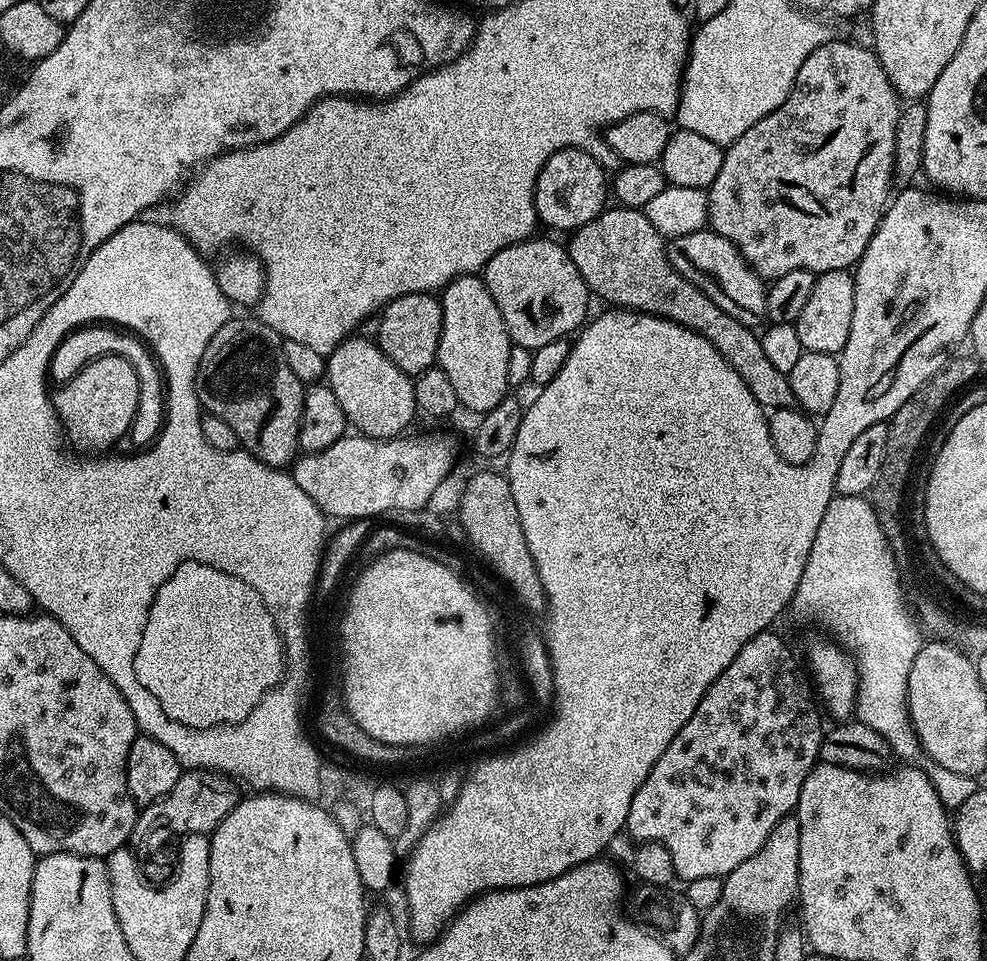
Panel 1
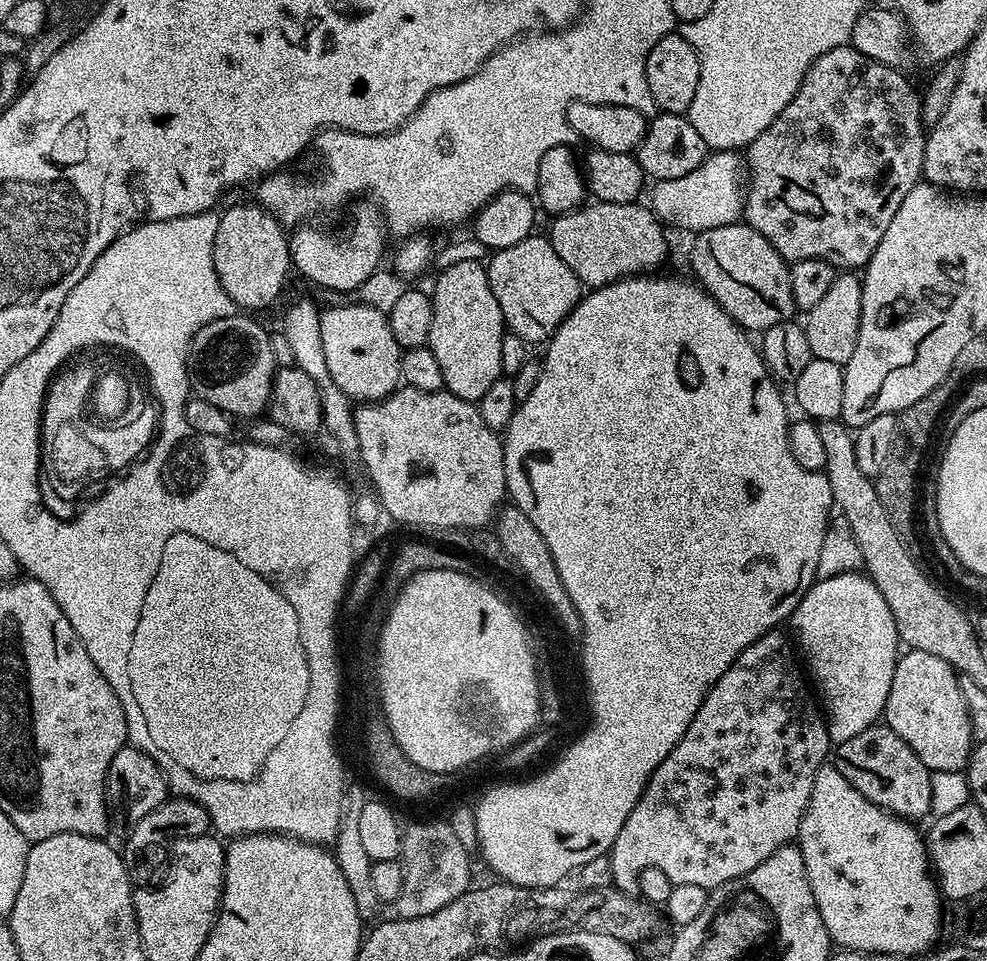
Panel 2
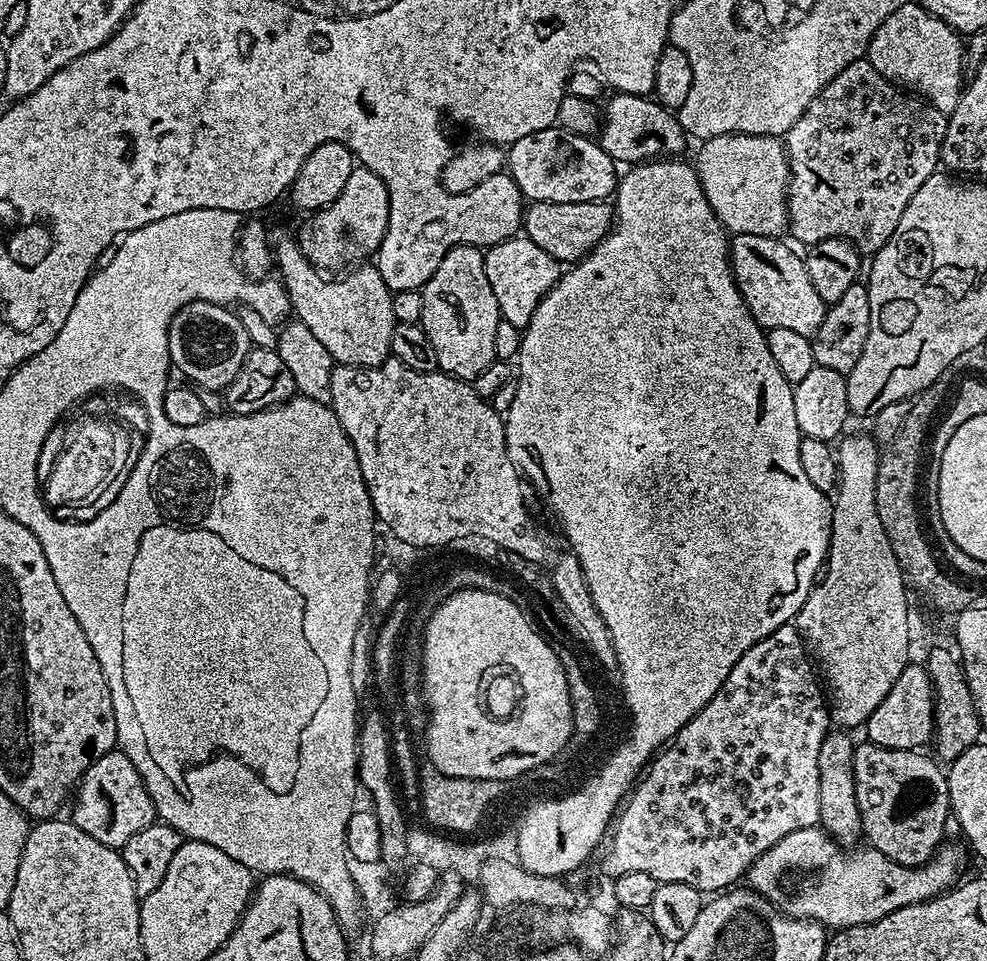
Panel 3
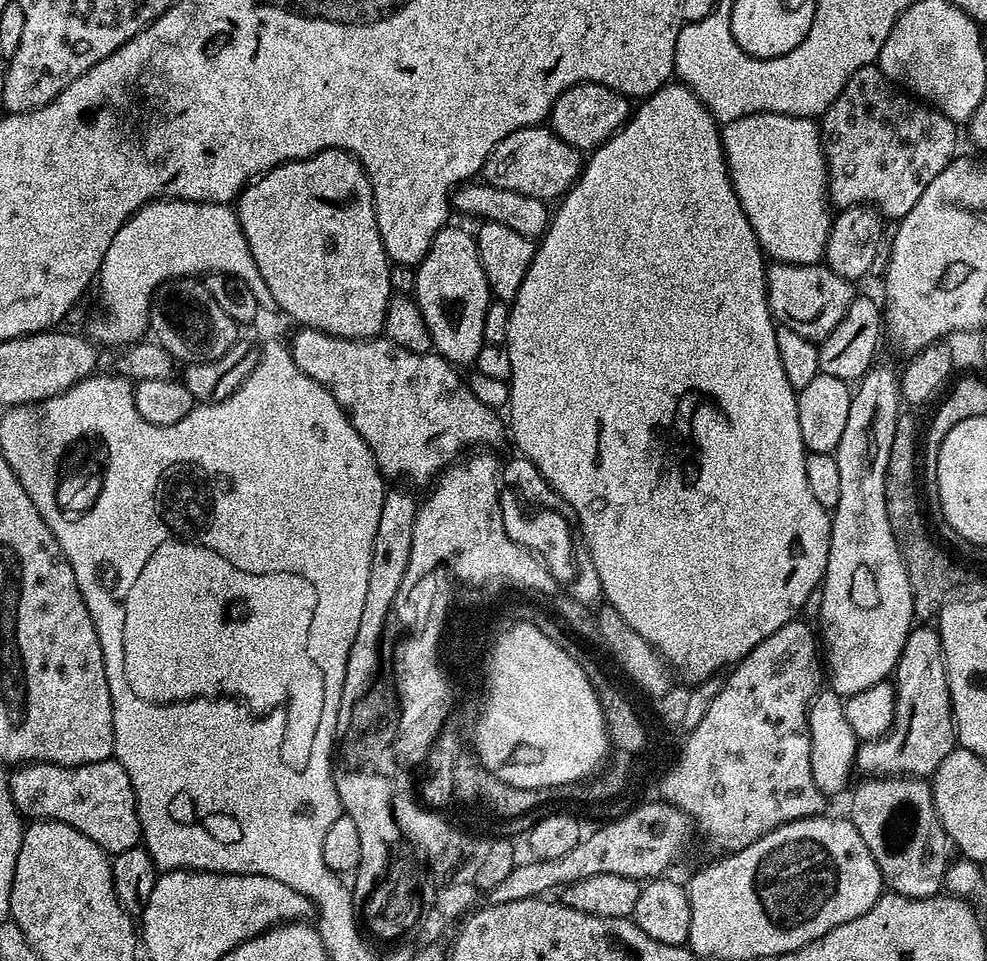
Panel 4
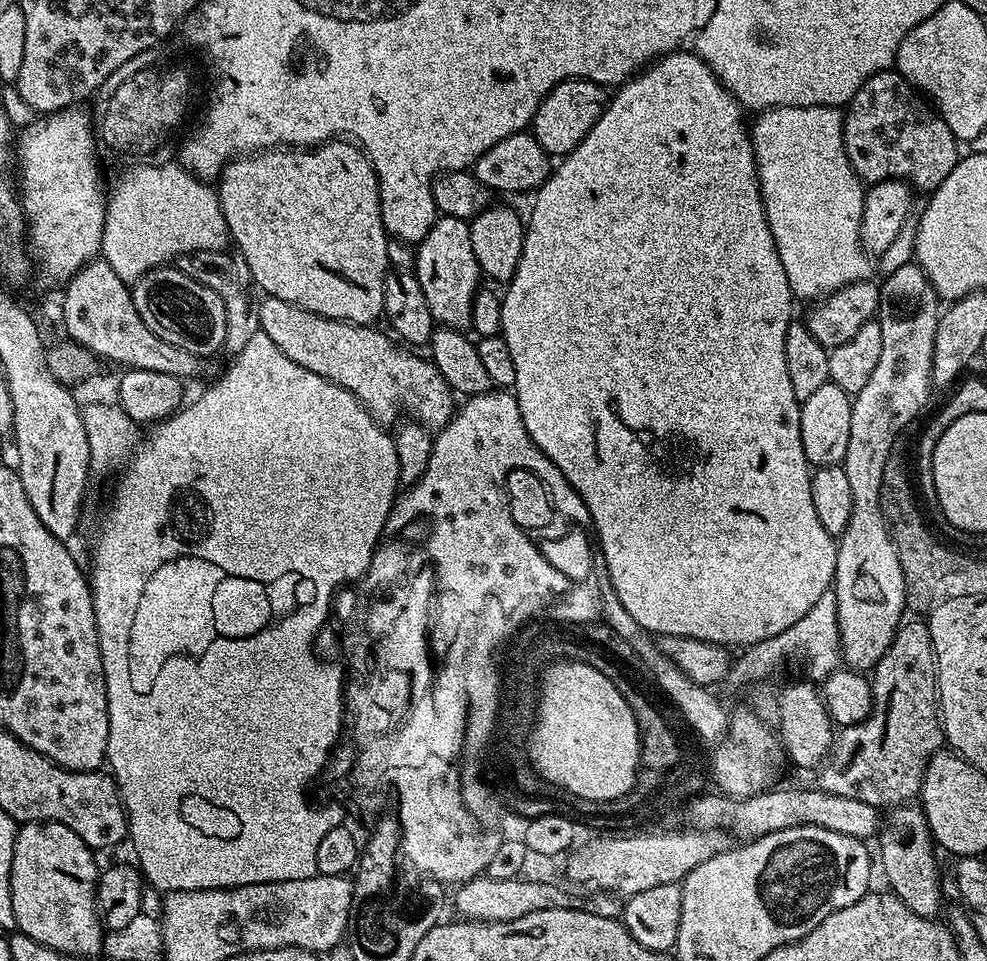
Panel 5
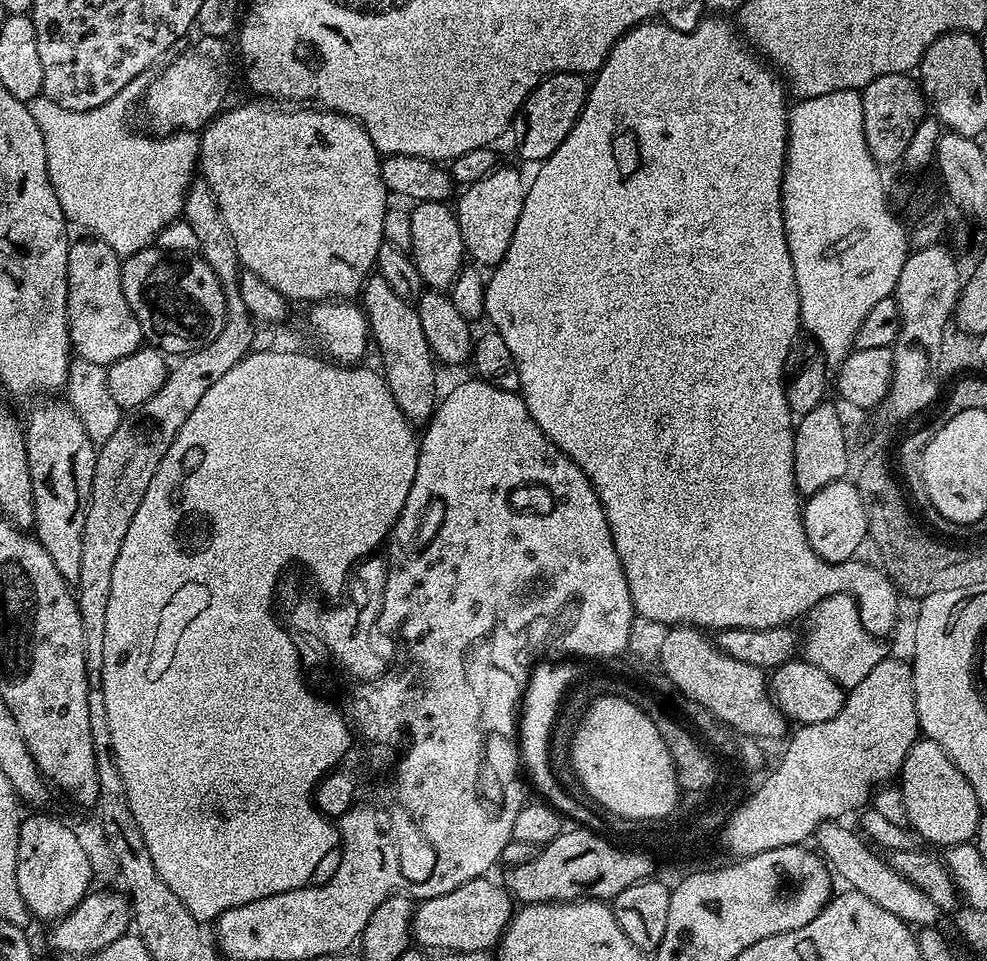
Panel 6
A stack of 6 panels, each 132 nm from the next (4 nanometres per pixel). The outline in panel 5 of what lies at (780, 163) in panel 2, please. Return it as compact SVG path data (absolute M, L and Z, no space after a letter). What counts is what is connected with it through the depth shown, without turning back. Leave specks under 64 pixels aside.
M895 70L875 72L854 94L844 112L844 145L850 166L865 185L906 178L913 189L921 188L924 194L943 182L962 155L950 126Z

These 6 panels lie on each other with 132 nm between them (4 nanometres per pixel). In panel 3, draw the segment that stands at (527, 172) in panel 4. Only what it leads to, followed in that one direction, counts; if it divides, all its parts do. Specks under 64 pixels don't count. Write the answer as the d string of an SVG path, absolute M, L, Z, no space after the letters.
M559 126L526 134L509 145L506 168L528 202L604 202L615 193L618 183L618 165L599 142Z

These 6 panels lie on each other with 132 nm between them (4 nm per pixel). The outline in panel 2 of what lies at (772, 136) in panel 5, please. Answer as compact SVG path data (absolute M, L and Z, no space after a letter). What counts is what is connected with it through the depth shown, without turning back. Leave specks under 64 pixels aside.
M713 151L698 166L683 178L658 180L651 185L650 207L657 220L665 225L685 228L689 234L714 230L714 226L735 224L741 219L744 210L742 195L742 156L739 151Z

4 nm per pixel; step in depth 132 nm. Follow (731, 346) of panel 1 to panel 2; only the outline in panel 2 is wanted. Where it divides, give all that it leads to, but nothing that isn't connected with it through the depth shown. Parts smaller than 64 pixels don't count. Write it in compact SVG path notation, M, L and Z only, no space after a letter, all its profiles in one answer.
M592 202L587 207L581 206L572 212L557 215L551 222L552 229L546 232L554 251L570 270L582 282L585 289L604 288L615 280L623 280L626 276L652 274L668 256L668 240L664 237L665 225L657 220L656 213L643 203L619 204L618 202Z

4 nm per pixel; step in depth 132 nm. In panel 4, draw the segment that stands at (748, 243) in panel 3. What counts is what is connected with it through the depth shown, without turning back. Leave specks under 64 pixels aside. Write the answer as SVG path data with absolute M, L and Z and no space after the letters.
M772 262L766 268L768 274L768 308L772 312L772 319L777 325L795 330L797 334L802 334L802 338L813 342L825 340L842 322L850 302L854 299L853 281L842 278L834 274L823 263L819 264L781 264Z

